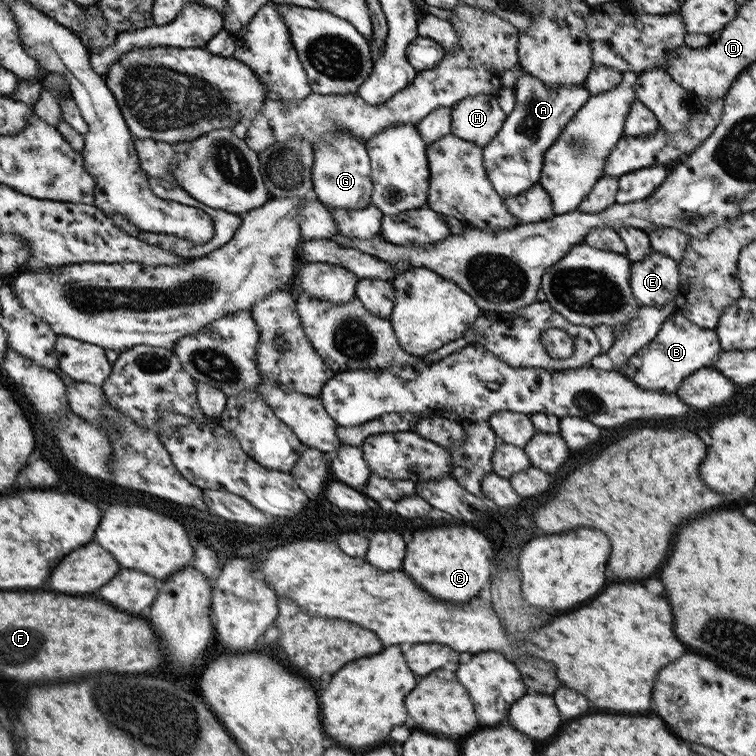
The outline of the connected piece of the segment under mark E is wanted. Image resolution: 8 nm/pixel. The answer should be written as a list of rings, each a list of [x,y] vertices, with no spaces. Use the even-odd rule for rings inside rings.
[[[649,251],[641,260],[630,261],[629,269],[629,288],[634,299],[641,305],[645,306],[665,306],[669,301],[674,302],[678,289],[678,263],[672,258],[667,258],[667,255],[659,254],[655,251]]]

